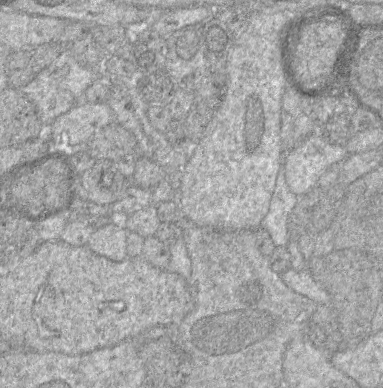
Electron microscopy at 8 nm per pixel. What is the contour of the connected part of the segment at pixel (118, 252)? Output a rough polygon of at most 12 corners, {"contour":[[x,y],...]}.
{"contour":[[121,220],[95,229],[87,246],[121,262],[128,230]]}

